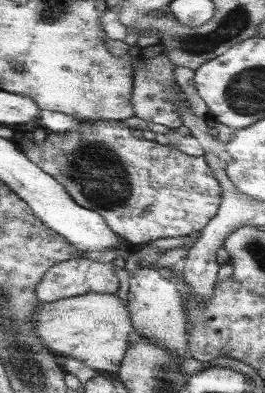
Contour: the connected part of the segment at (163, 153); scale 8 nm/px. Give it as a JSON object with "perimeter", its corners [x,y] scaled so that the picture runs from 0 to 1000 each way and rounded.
{"perimeter":[[[362,308],[351,310],[340,323],[272,328],[272,333],[242,338],[181,338],[166,361],[155,366],[132,364],[117,346],[83,351],[72,374],[117,412],[128,412],[158,435],[189,443],[215,463],[226,463],[234,476],[257,486],[257,494],[264,494],[302,524],[370,537],[370,545],[392,552],[408,575],[434,590],[445,606],[457,606],[468,621],[562,623],[566,616],[604,611],[604,606],[702,603],[721,590],[732,590],[732,585],[758,588],[762,580],[781,573],[781,565],[808,555],[834,511],[830,468],[823,466],[823,455],[815,455],[815,445],[808,445],[808,435],[792,430],[792,417],[781,405],[762,394],[732,399],[694,392],[694,387],[664,382],[653,372],[604,366],[600,356],[525,356],[521,351],[506,351],[491,333],[491,323],[468,323],[457,313],[438,308]]]}

